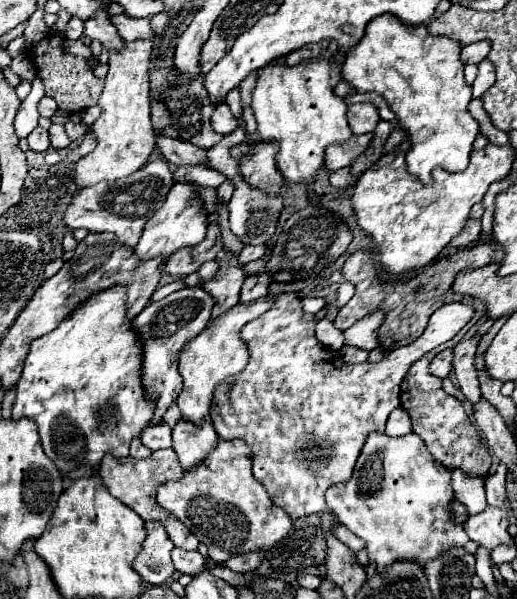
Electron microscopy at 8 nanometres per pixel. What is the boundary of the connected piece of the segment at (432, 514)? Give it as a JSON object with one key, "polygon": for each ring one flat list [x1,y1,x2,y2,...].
{"polygon":[[371,433,353,477,327,491,327,505,339,521,367,541,369,561,377,563,377,573,385,573,393,561,401,559,425,565,445,549,465,545,469,537,461,525,451,521,451,499,449,469,429,455,423,439,415,433,403,437]]}

